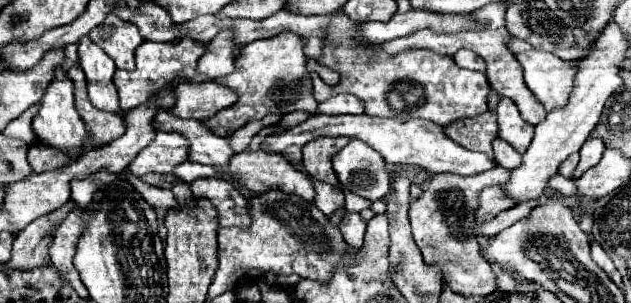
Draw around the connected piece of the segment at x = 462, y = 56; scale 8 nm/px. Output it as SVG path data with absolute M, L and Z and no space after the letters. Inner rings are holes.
M460 49L460 51L454 55L454 61L456 61L460 67L466 67L466 69L474 69L474 71L486 73L486 63L482 61L482 57L478 57L478 55L472 53L472 51Z

